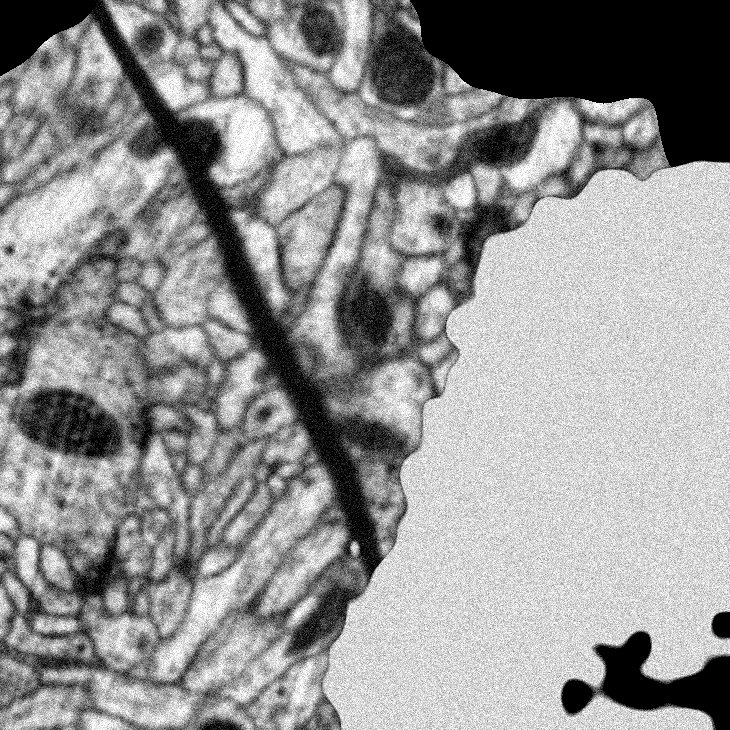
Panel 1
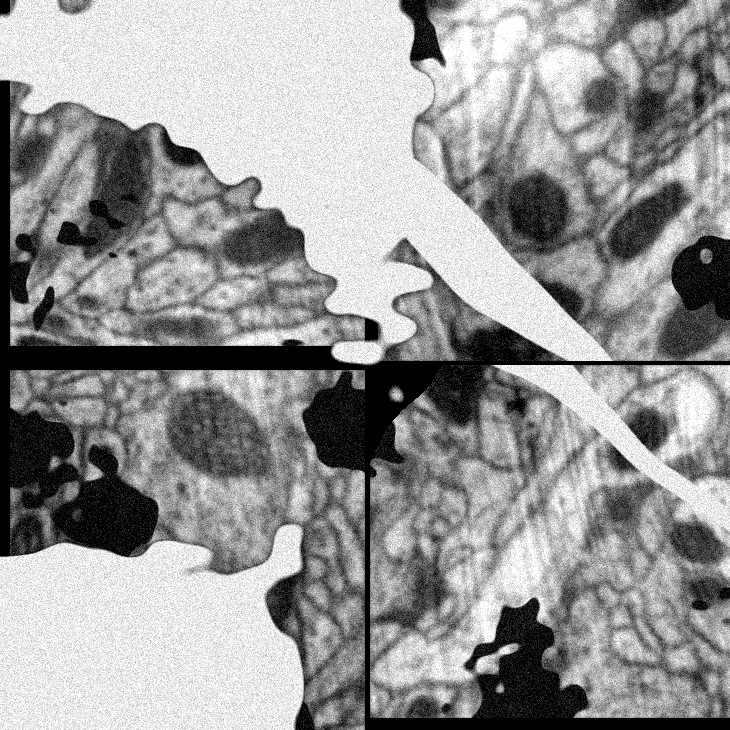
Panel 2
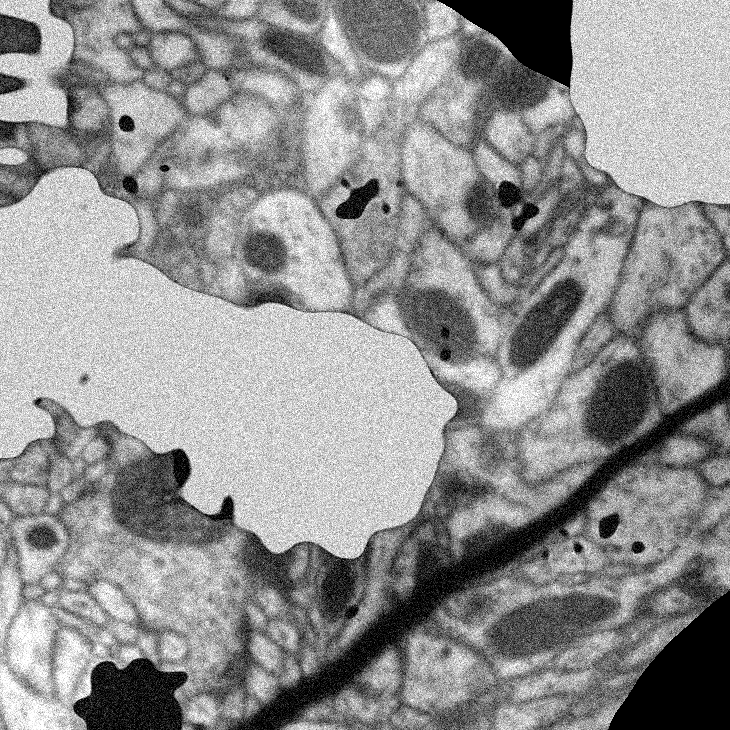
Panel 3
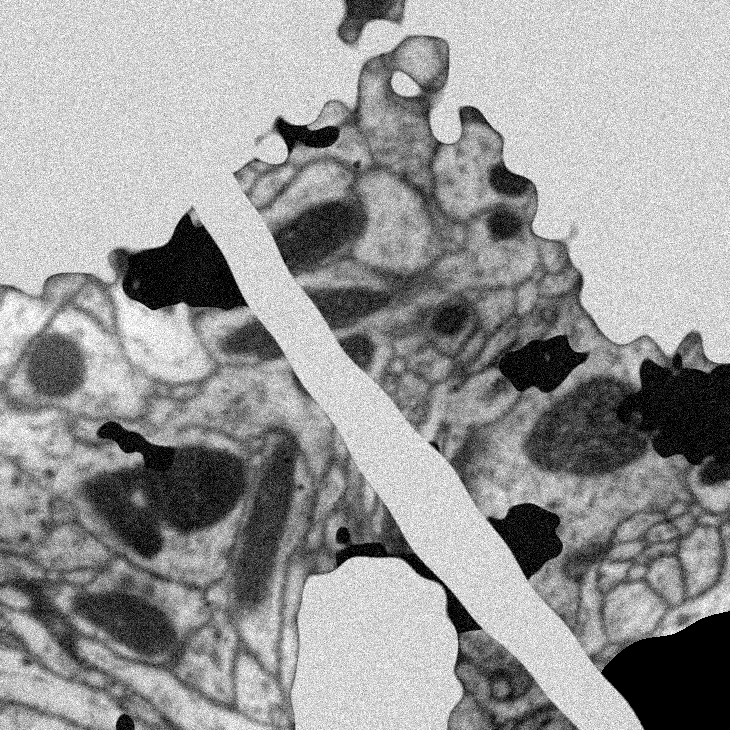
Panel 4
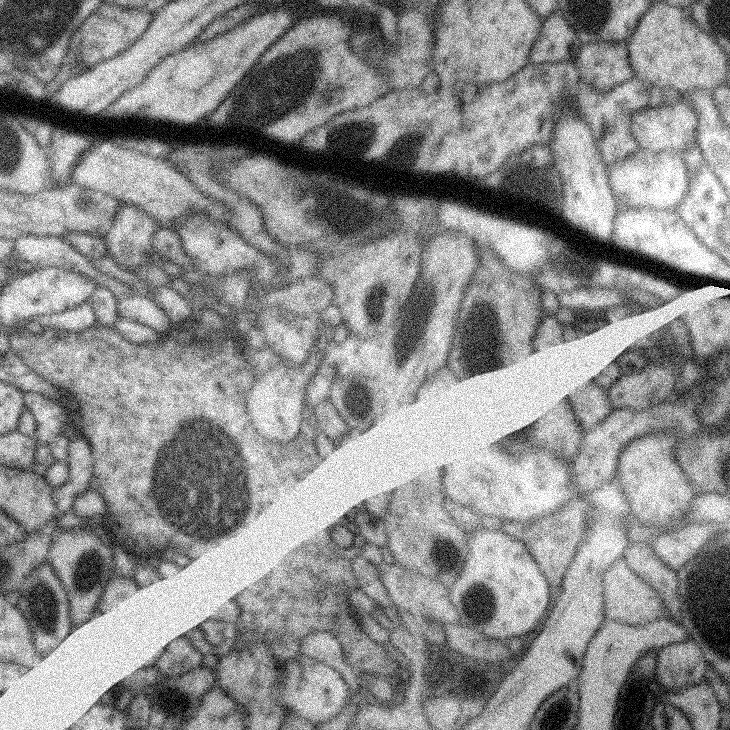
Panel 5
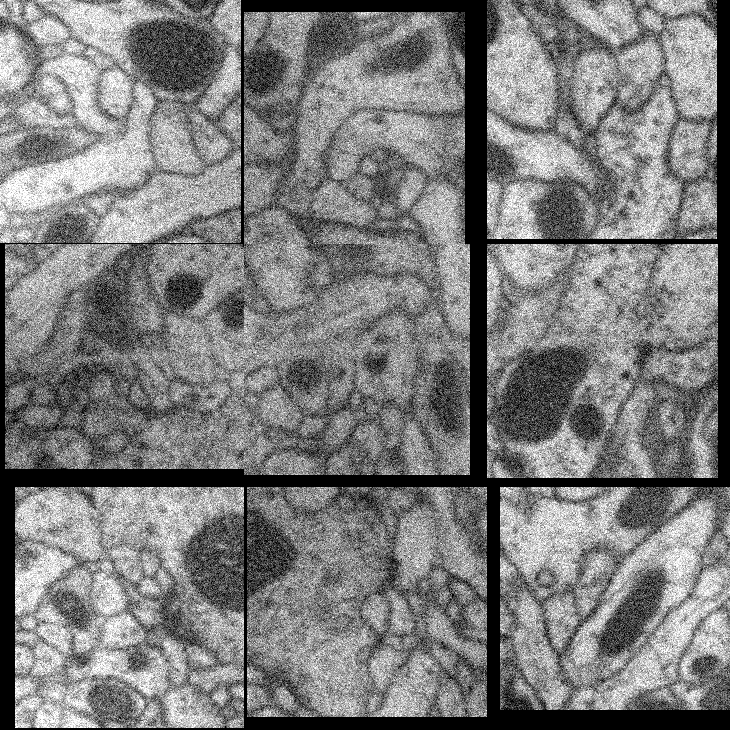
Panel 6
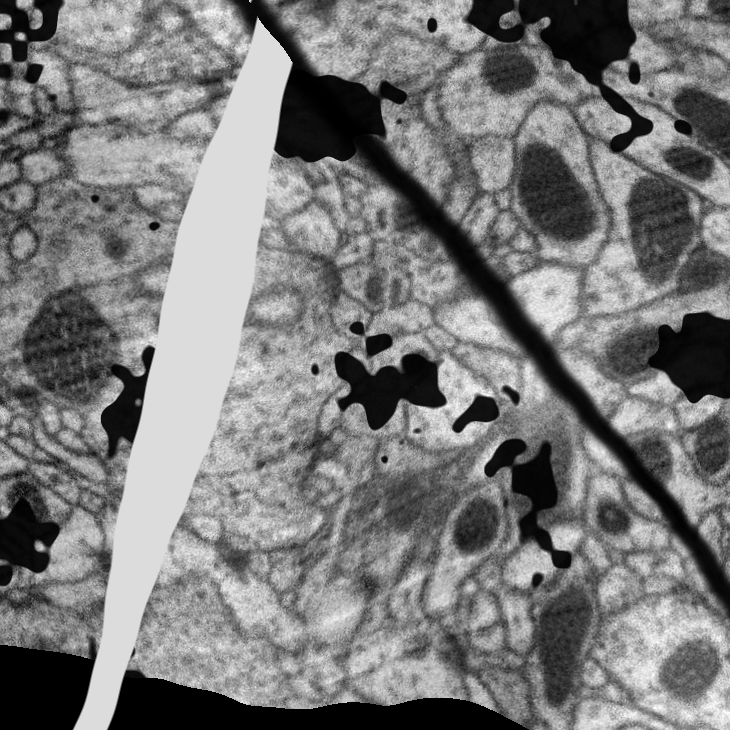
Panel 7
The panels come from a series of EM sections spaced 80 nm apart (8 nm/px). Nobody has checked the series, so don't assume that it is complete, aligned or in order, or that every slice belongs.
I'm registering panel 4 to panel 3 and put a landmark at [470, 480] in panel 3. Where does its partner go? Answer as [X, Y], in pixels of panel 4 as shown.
[225, 410]

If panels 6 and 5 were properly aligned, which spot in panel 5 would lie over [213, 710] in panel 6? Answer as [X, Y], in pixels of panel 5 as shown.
[43, 482]

